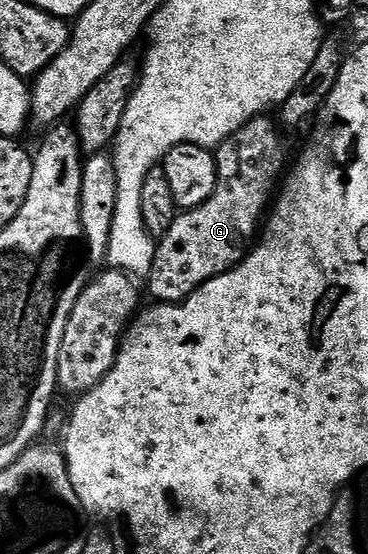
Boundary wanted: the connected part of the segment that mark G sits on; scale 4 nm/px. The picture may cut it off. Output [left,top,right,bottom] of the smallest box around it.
[147,117,286,304]

